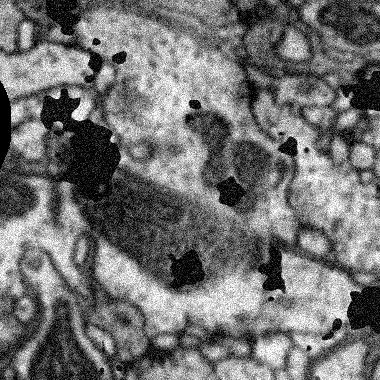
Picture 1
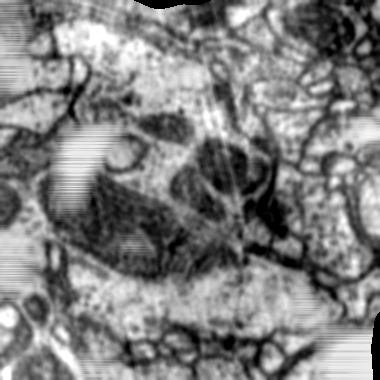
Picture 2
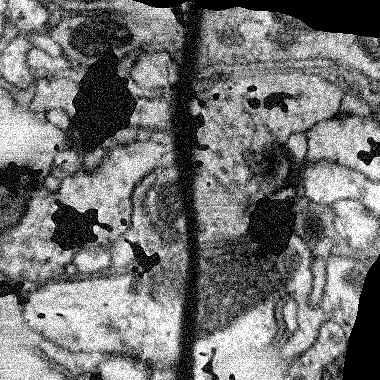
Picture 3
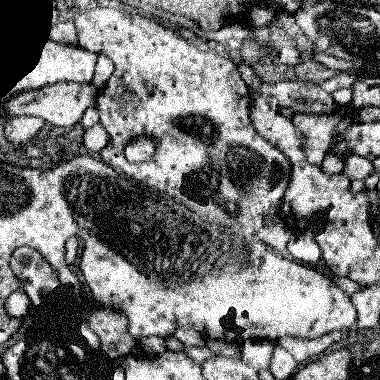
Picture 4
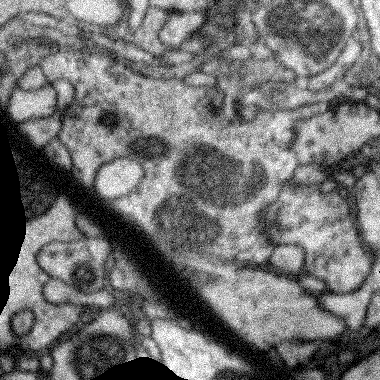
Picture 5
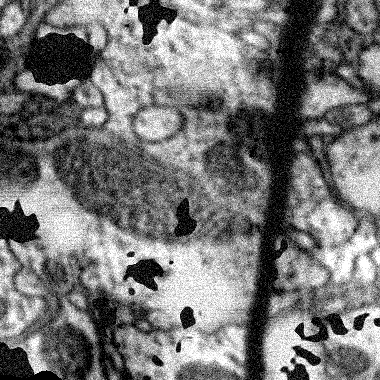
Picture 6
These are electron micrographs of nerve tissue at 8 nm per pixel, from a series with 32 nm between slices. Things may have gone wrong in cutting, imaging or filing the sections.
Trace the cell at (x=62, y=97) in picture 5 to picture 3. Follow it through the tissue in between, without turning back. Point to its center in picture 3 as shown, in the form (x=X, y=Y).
(x=296, y=143)

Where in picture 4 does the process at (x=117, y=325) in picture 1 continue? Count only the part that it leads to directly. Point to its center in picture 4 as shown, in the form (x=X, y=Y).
(x=116, y=340)

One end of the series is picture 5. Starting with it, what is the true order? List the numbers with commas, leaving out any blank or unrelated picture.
5, 6, 2, 4, 1, 3

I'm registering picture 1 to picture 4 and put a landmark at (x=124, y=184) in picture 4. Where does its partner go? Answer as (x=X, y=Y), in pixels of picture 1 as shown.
(x=131, y=183)

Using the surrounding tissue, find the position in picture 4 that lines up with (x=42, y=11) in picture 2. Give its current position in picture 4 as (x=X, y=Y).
(x=70, y=1)

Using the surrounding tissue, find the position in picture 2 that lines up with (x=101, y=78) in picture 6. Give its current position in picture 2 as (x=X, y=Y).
(x=81, y=110)

